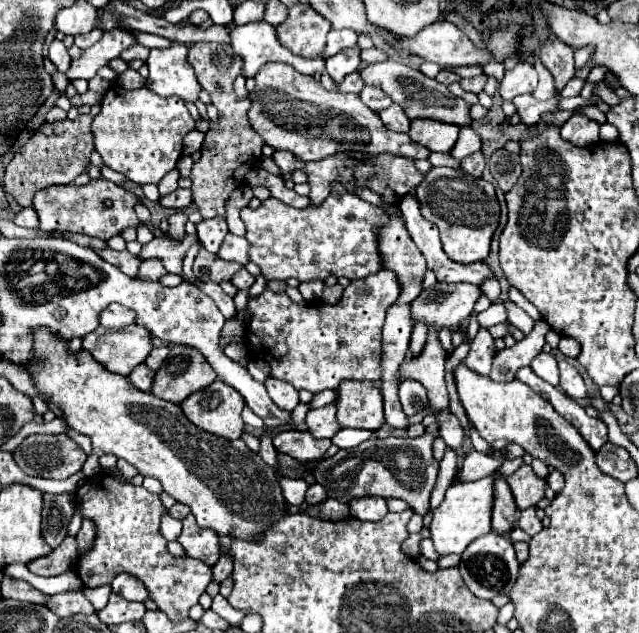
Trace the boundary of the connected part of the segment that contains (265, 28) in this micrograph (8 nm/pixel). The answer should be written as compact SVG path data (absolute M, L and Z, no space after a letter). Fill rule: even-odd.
M265 21L237 25L231 31L231 47L243 59L245 77L255 77L257 71L269 61L287 63L307 75L325 71L323 59L295 57L295 55L291 55L289 49L283 49L283 45L279 45L279 41L275 41L275 29Z

